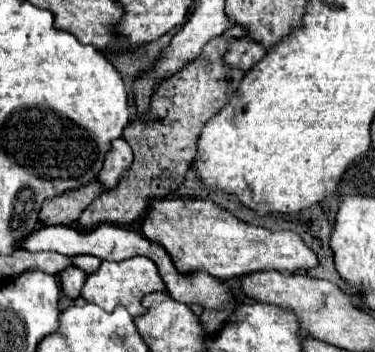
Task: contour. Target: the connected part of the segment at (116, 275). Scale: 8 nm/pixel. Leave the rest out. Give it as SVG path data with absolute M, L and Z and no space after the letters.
M135 256L135 258L123 260L123 262L103 260L99 270L89 274L89 278L81 290L81 298L91 304L101 306L105 312L115 310L115 306L125 306L131 316L141 316L141 314L145 314L145 308L141 304L143 296L157 292L157 290L163 290L163 282L159 278L157 266L145 256Z

